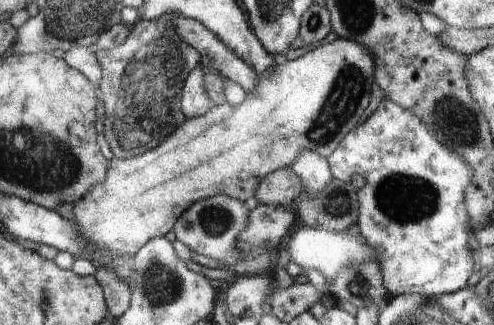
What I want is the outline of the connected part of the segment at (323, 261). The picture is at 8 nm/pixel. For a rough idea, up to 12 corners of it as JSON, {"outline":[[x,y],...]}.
{"outline":[[300,226],[278,247],[329,284],[374,250],[364,237]]}

